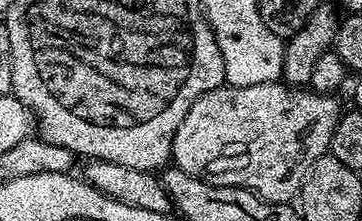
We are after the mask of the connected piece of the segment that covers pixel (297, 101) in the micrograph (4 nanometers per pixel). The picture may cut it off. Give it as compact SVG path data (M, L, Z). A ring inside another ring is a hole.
M283 81L250 85L249 87L229 87L227 85L215 87L213 91L208 91L202 97L198 97L198 101L194 101L194 105L190 105L186 117L182 117L182 125L178 125L178 129L174 133L171 162L178 169L190 173L194 178L205 179L207 183L212 183L216 187L244 187L271 203L292 203L299 196L304 178L310 173L313 165L322 156L329 154L328 146L332 140L334 125L338 125L342 114L342 106L340 107L336 98L335 94L320 95L314 90L293 87Z

